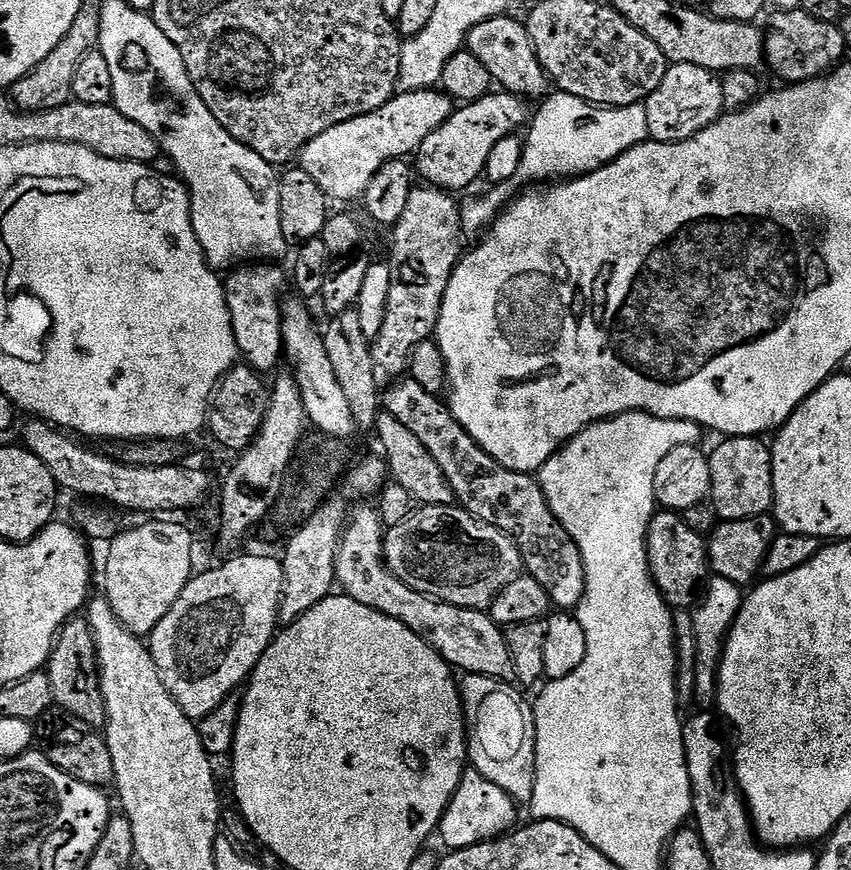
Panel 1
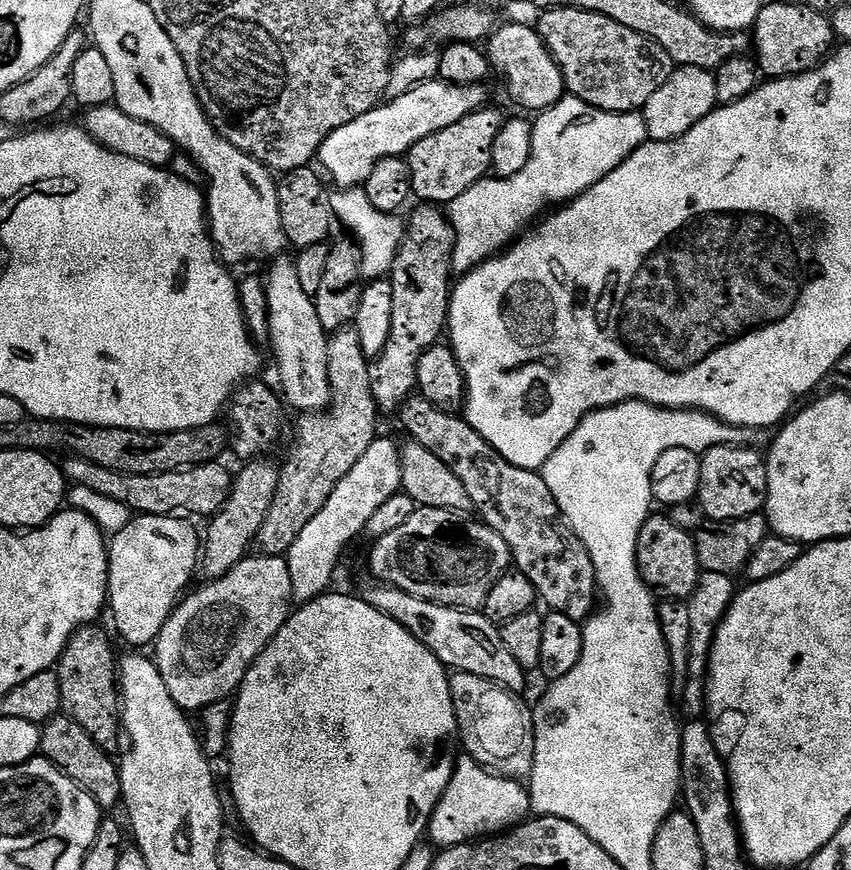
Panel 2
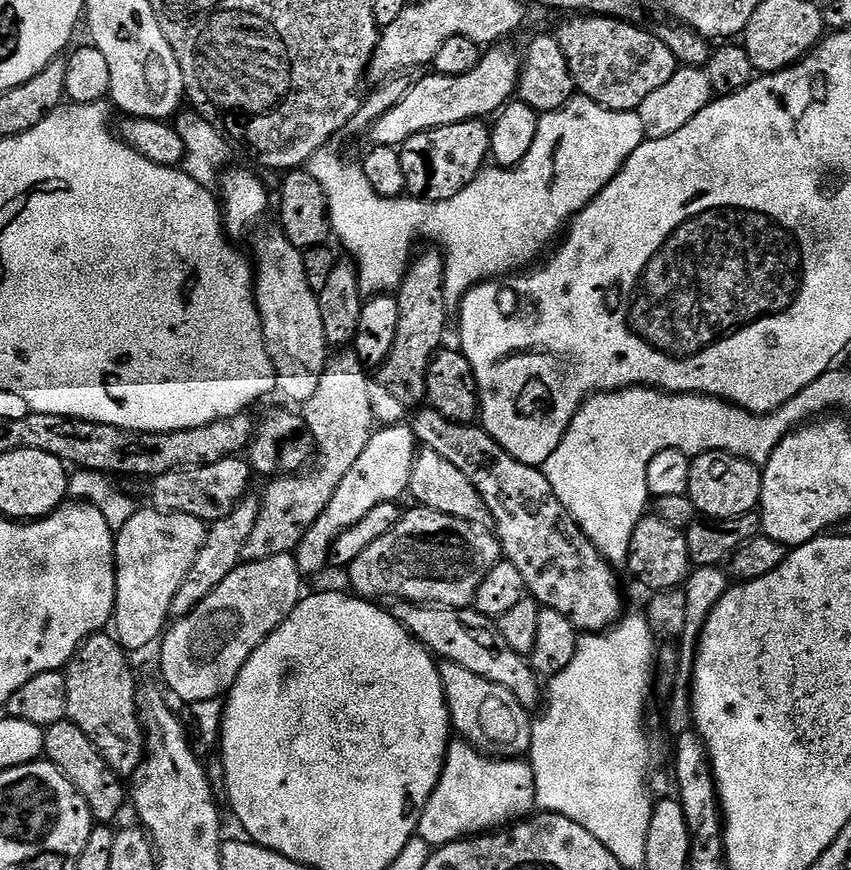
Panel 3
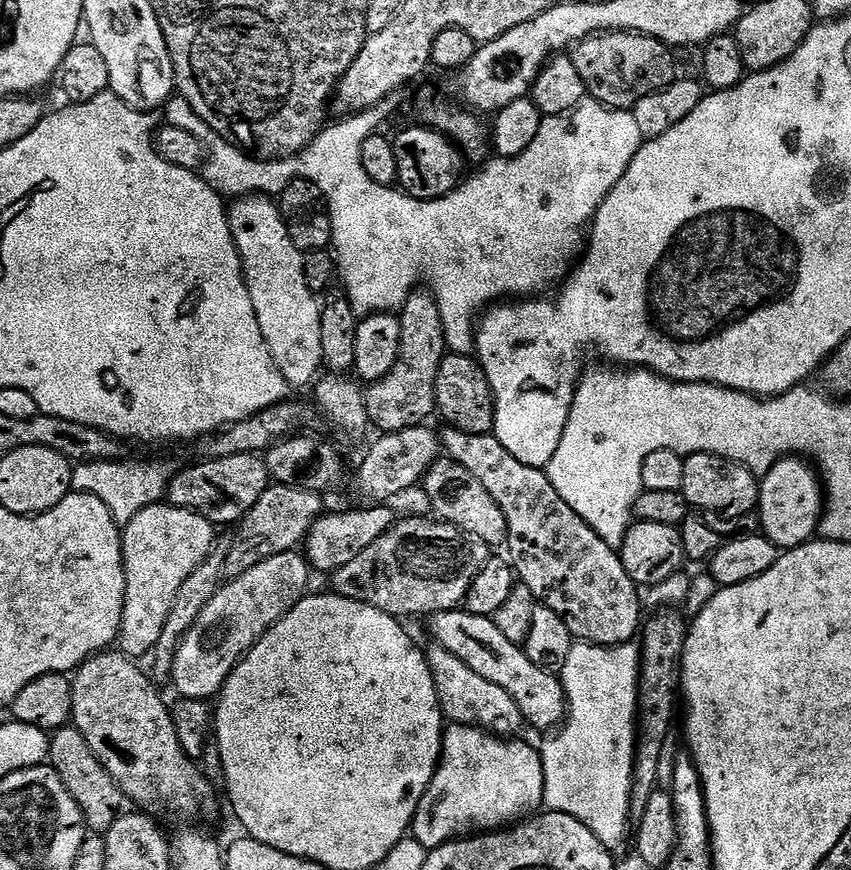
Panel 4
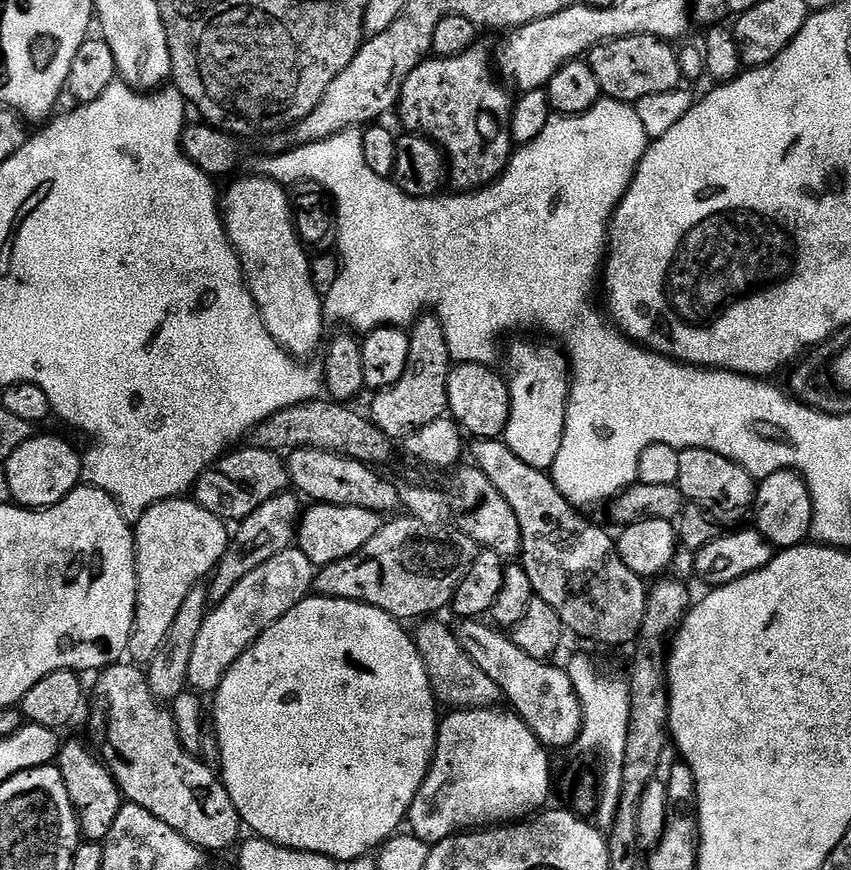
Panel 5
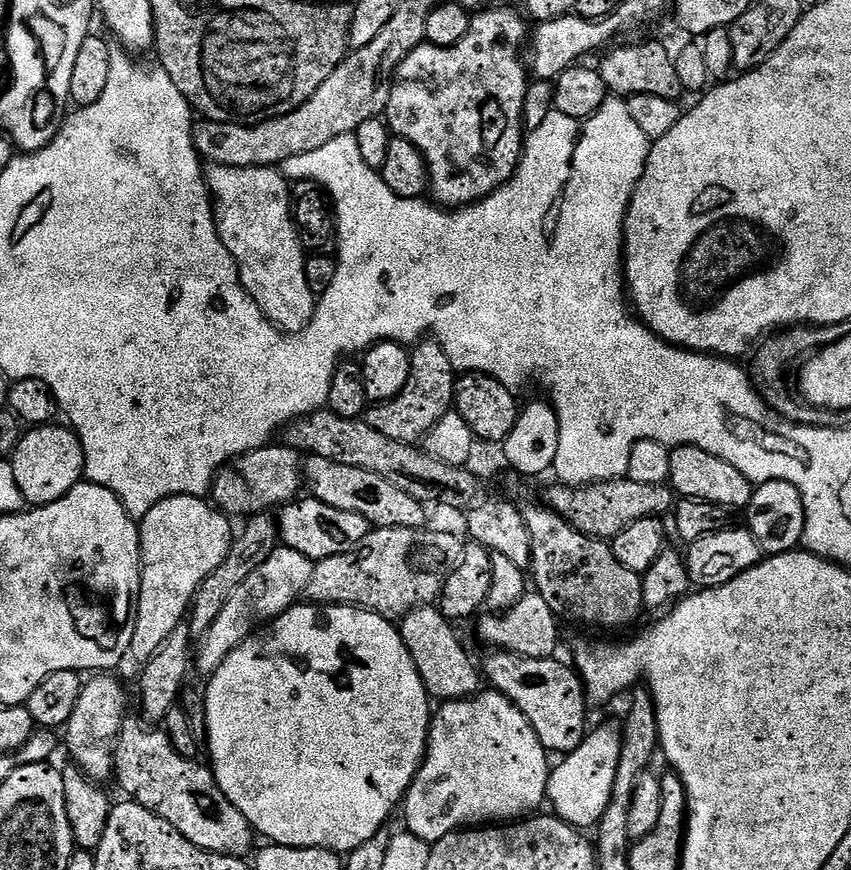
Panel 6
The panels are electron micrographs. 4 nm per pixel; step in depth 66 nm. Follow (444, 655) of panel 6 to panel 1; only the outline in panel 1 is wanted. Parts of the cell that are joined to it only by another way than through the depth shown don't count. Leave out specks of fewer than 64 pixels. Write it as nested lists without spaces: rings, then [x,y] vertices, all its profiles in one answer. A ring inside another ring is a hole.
[[[468,674],[459,681],[460,701],[464,707],[464,728],[468,732],[468,760],[471,767],[482,778],[490,778],[494,786],[506,790],[517,805],[529,803],[534,794],[536,781],[536,720],[532,716],[532,708],[515,692],[511,683],[495,680],[482,674]]]

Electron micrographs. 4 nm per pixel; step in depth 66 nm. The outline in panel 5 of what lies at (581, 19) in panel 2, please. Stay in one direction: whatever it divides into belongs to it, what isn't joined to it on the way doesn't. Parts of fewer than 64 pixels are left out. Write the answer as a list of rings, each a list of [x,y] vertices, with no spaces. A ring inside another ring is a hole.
[[[627,36],[600,44],[587,53],[586,63],[598,80],[601,93],[609,100],[621,100],[635,106],[650,94],[668,93],[681,85],[677,51],[667,41],[656,36]]]

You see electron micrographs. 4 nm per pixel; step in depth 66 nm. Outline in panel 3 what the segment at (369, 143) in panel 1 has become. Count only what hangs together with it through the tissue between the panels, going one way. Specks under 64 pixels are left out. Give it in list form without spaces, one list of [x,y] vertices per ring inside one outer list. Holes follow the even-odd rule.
[[[501,42],[489,47],[481,55],[478,66],[470,70],[470,74],[461,76],[431,74],[432,76],[424,76],[421,80],[417,79],[406,94],[406,98],[402,98],[398,106],[386,110],[386,114],[382,114],[382,118],[378,118],[372,125],[371,143],[399,146],[406,142],[406,138],[419,132],[467,120],[495,117],[517,95],[520,87],[522,56],[519,51],[516,53],[514,45],[508,43],[512,42]]]

